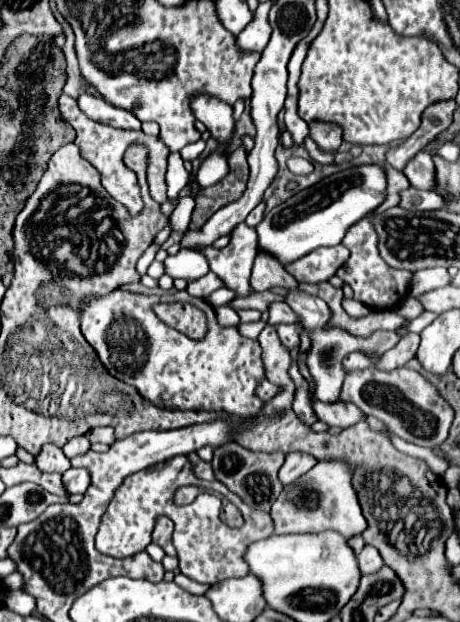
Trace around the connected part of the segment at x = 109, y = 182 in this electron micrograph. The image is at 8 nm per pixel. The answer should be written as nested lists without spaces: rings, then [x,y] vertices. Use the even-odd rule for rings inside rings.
[[[63,94],[63,96],[59,98],[59,110],[61,110],[63,120],[69,122],[69,124],[75,128],[75,132],[77,132],[75,144],[81,148],[81,156],[85,156],[85,158],[101,172],[103,188],[105,188],[117,202],[123,204],[132,216],[139,214],[143,208],[143,202],[141,196],[139,196],[137,176],[135,176],[135,172],[131,172],[131,170],[123,164],[123,154],[125,154],[125,150],[127,150],[131,144],[135,144],[135,142],[139,142],[139,144],[151,148],[151,154],[155,154],[155,156],[169,156],[169,148],[167,148],[159,138],[147,136],[147,134],[143,134],[141,130],[119,130],[119,128],[111,128],[111,126],[105,126],[105,124],[99,124],[99,122],[87,118],[87,116],[79,110],[77,102],[75,102],[71,96],[67,96],[67,94]]]

